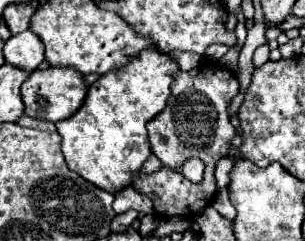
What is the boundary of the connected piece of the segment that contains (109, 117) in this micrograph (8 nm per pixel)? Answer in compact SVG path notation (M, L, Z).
M142 50L120 70L100 76L88 88L84 106L68 120L56 124L68 168L110 194L128 186L134 172L138 172L150 156L146 122L164 110L178 70L180 66L170 54Z

